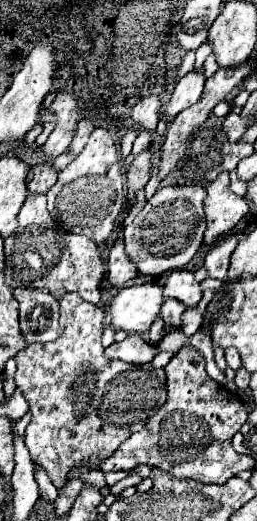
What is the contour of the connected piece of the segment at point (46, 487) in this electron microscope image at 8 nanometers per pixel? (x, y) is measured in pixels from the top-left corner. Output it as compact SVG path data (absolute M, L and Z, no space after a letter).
M36 467L34 473L36 473L36 481L38 481L38 485L40 485L40 495L42 495L42 499L48 501L48 503L54 503L54 501L58 499L58 489L52 485L52 481L46 477L46 473L38 471L38 467Z

